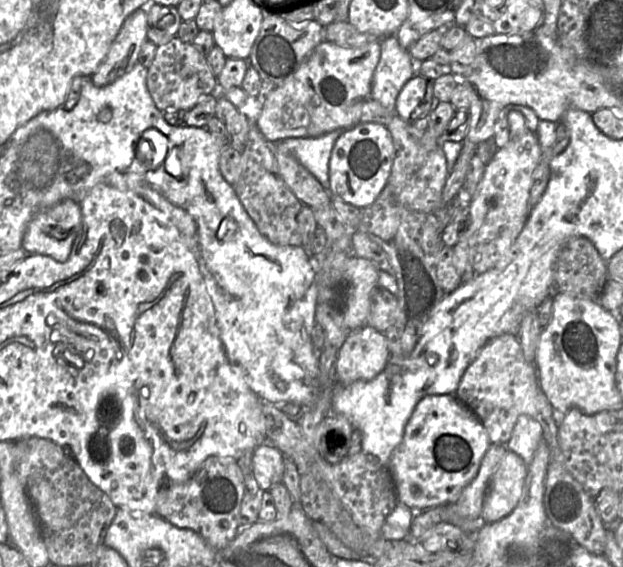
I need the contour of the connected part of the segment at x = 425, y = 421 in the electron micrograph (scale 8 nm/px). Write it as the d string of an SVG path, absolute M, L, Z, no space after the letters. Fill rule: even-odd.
M454 394L428 395L413 410L405 428L401 443L389 460L398 503L414 512L456 502L463 489L476 477L481 461L491 442L481 421Z

